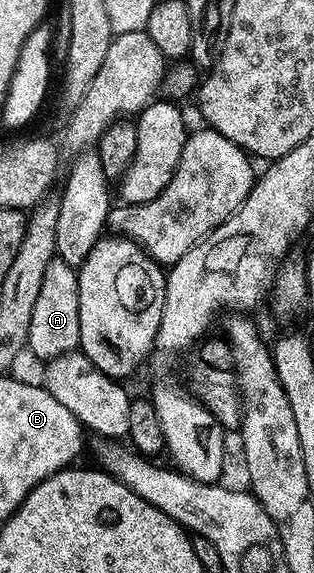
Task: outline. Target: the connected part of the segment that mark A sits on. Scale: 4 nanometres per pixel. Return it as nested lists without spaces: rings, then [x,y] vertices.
[[[54,257],[44,268],[44,280],[36,296],[36,308],[32,308],[32,324],[28,328],[28,350],[41,360],[59,358],[73,354],[79,349],[80,340],[80,296],[78,274],[62,258]]]

